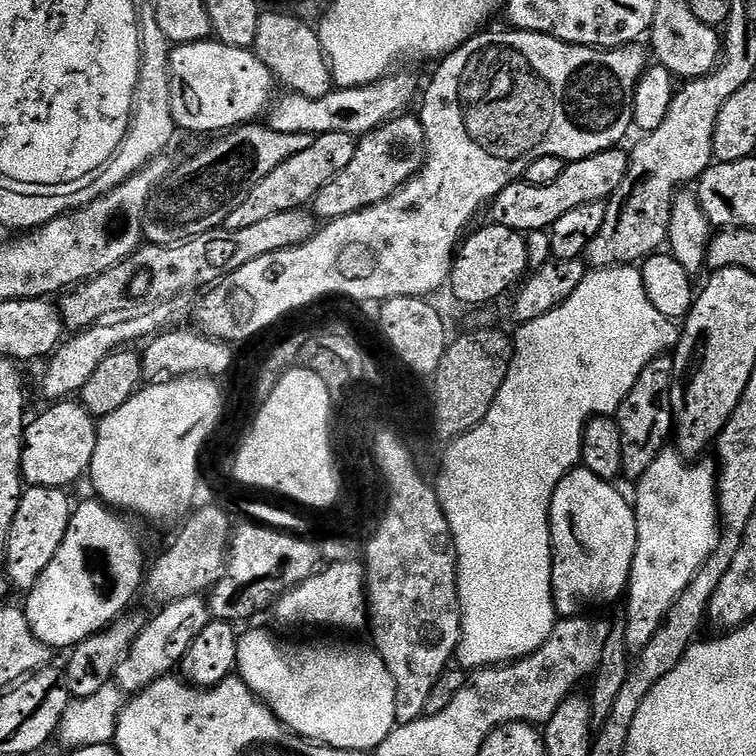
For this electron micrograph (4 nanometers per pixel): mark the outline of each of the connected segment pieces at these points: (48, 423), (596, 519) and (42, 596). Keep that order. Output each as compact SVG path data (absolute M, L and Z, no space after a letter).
M56 402L27 425L22 450L25 481L37 488L67 489L92 466L98 424L79 402Z
M577 466L554 490L548 511L552 527L552 601L561 617L591 613L591 608L612 604L627 593L638 542L636 509L616 487Z
M91 499L75 505L54 562L42 570L38 582L26 593L28 601L22 604L30 630L53 650L71 650L104 631L129 611L128 603L144 583L144 544L133 521L99 499Z

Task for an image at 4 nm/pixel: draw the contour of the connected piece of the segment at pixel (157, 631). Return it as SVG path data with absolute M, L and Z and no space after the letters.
M203 595L165 604L157 612L160 613L153 620L149 619L138 638L134 638L130 650L122 657L116 668L114 683L125 694L145 692L163 676L175 673L194 638L198 638L198 634L202 634L204 627L210 623L208 602Z

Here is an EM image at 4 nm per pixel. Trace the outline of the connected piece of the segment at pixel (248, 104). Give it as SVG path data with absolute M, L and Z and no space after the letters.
M215 38L173 47L170 58L170 106L174 110L177 129L223 134L233 128L243 128L246 124L259 121L269 111L277 95L276 88L276 77L256 57L255 51L226 46Z

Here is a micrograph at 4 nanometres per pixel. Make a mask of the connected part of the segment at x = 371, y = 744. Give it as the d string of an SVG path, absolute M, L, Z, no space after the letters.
M248 632L245 636L243 633L238 639L236 667L240 679L244 681L247 688L284 723L288 731L303 736L305 740L311 740L313 744L322 744L326 748L341 748L350 754L356 754L356 752L371 753L386 738L386 734L390 734L390 730L397 725L396 683L386 666L386 662L377 654L375 647L367 647L363 648L360 644L283 644L282 641L275 640L268 632Z

